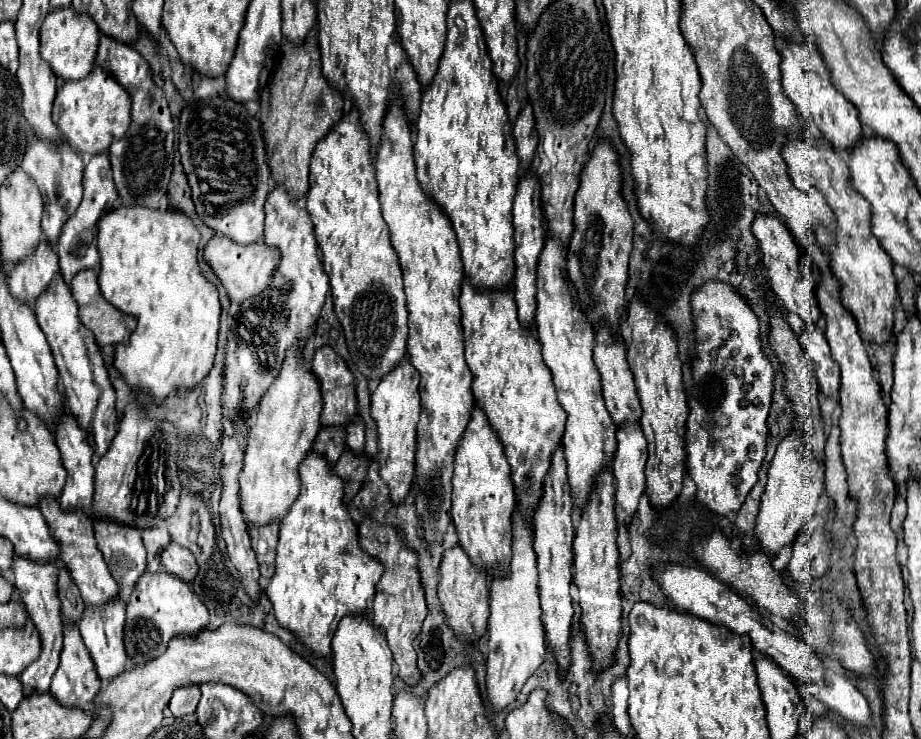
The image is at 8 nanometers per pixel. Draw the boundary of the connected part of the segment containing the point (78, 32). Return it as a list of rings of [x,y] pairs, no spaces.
[[[71,6],[55,8],[45,16],[45,20],[41,24],[41,32],[39,32],[41,56],[53,68],[53,72],[59,80],[81,80],[95,66],[99,38],[101,38],[99,28],[97,28],[97,24],[93,24],[91,16],[77,14]]]

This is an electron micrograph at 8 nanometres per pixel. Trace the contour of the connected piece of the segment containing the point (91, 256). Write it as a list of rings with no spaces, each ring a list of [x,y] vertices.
[[[97,154],[91,158],[91,162],[85,166],[83,176],[83,200],[77,208],[77,212],[65,222],[61,236],[57,240],[57,256],[59,256],[59,268],[67,284],[73,280],[73,276],[83,268],[97,268],[99,266],[99,252],[97,252],[97,232],[99,232],[99,220],[105,216],[105,208],[113,208],[117,200],[117,190],[113,188],[113,176],[109,168],[109,158],[105,154]]]

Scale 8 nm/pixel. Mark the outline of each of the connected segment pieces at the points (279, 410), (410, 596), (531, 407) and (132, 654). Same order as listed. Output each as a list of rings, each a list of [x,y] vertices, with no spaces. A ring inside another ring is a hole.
[[[293,350],[251,420],[249,442],[239,472],[239,508],[247,526],[267,526],[287,516],[299,496],[299,464],[309,454],[321,428],[319,414],[321,390],[317,388],[317,380],[313,380],[313,372],[303,364],[303,356]]]
[[[363,520],[363,524],[359,526],[359,546],[371,558],[379,560],[385,568],[377,584],[377,592],[371,608],[373,626],[381,628],[387,638],[387,646],[391,648],[393,660],[397,664],[397,676],[407,686],[415,686],[421,680],[421,674],[417,668],[417,654],[413,648],[413,640],[421,634],[421,624],[427,616],[425,592],[419,584],[419,572],[417,572],[417,554],[403,544],[403,536],[399,536],[393,526],[377,526],[371,520]]]
[[[463,280],[459,304],[465,360],[473,372],[471,390],[477,406],[485,412],[489,426],[503,444],[503,452],[511,466],[517,510],[529,528],[533,528],[533,514],[543,496],[543,480],[561,444],[567,416],[555,396],[553,378],[541,358],[537,338],[527,328],[521,328],[517,320],[513,290],[479,292]]]
[[[145,572],[127,602],[127,622],[125,622],[125,652],[129,658],[135,660],[137,666],[143,666],[155,658],[159,658],[171,638],[181,634],[197,634],[205,630],[209,622],[209,610],[197,596],[187,582],[177,580],[177,576],[169,576],[167,572]]]

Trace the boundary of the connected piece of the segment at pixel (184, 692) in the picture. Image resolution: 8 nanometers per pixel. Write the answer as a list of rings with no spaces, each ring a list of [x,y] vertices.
[[[183,686],[177,688],[169,700],[169,710],[173,712],[175,718],[181,718],[185,714],[193,714],[197,708],[197,700],[199,700],[199,686]]]

